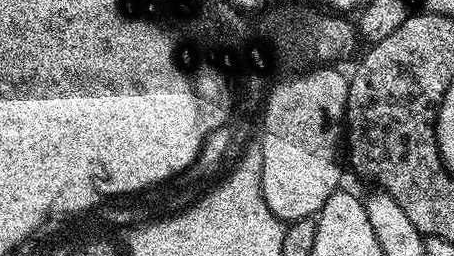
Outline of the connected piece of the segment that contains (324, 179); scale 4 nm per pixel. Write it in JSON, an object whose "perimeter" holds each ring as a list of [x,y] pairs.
{"perimeter":[[[321,65],[305,70],[303,73],[296,73],[293,79],[288,79],[285,83],[280,83],[276,88],[267,92],[266,98],[262,103],[262,114],[264,113],[264,136],[260,139],[258,150],[262,161],[262,197],[270,209],[282,221],[293,219],[311,219],[319,215],[322,205],[326,205],[326,197],[334,193],[340,186],[340,151],[342,155],[342,132],[346,127],[346,116],[348,113],[348,80],[347,74],[343,75],[332,65]]]}

